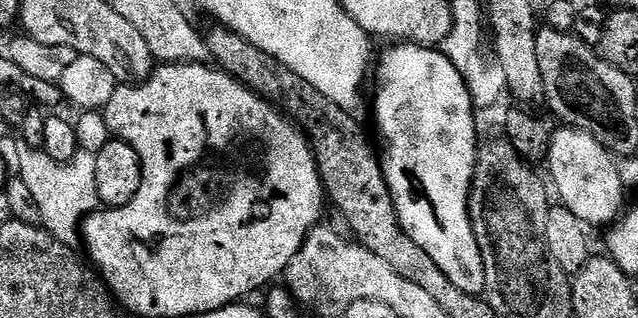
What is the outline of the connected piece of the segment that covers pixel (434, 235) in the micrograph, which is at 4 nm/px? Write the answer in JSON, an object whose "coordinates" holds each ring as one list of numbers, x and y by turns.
{"coordinates":[[395,43,392,46,380,57,378,54,373,81,375,77,375,121,387,144,383,157,381,155,381,166,395,204,395,214,409,239,413,239,413,243,417,243,417,247,433,259,453,287,461,287,463,293,482,294,485,267,473,235,471,217,467,214,467,199,471,196,477,156,471,93,457,67,438,48,410,43]]}

